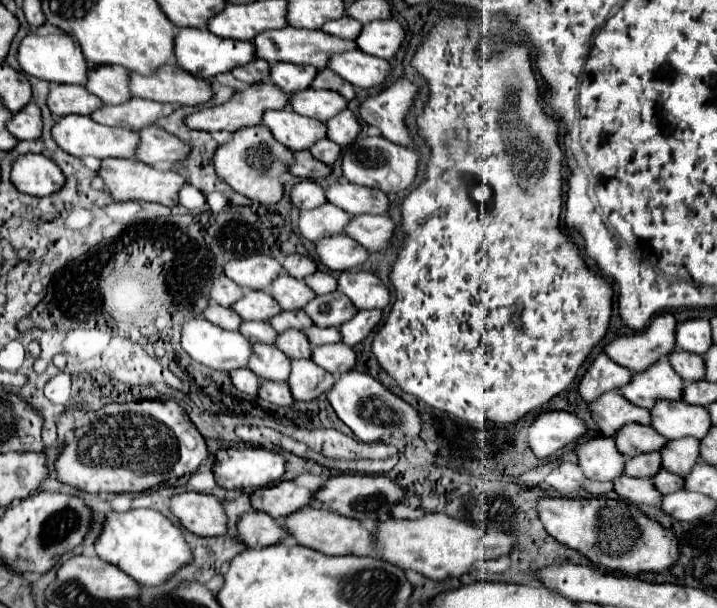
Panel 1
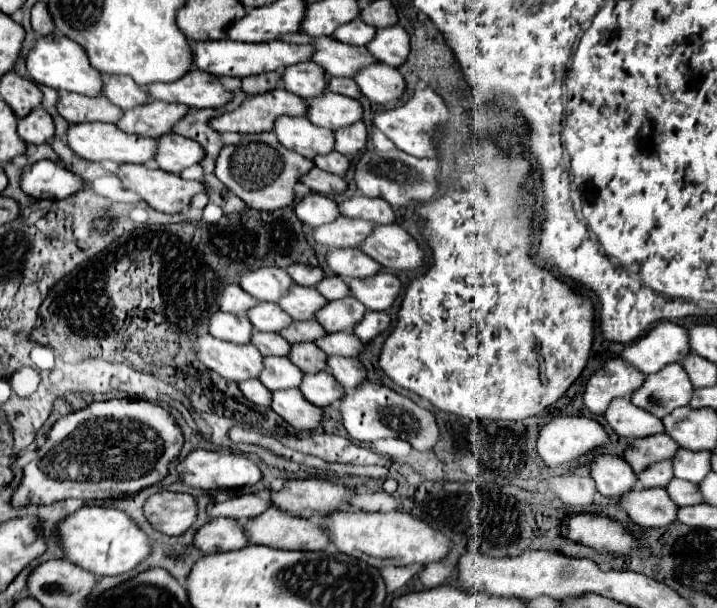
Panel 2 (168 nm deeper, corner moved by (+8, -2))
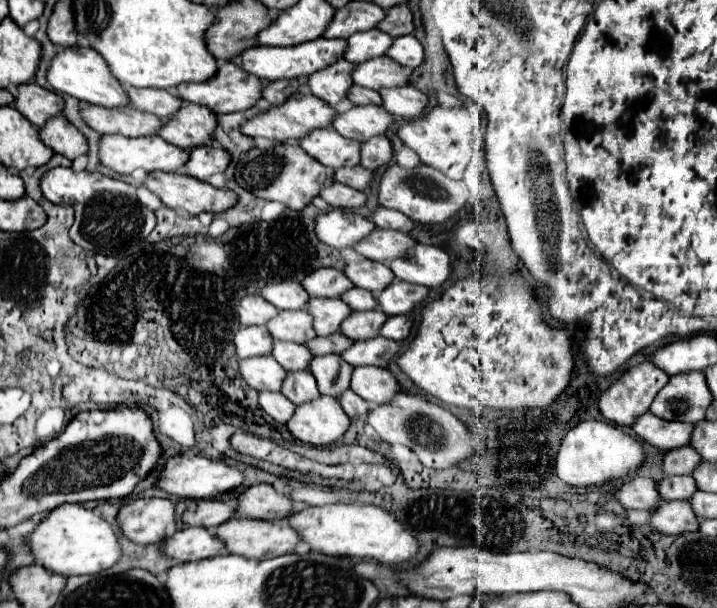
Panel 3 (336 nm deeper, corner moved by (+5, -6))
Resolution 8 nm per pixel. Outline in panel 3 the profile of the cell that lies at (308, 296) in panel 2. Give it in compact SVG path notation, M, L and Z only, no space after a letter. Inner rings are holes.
M310 298L306 312L314 318L314 330L318 336L338 332L340 322L352 312L340 298Z

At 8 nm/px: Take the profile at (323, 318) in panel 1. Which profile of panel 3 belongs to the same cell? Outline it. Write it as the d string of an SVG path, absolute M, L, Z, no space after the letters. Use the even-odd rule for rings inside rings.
M354 310L348 318L342 320L340 332L348 336L350 340L364 340L378 336L380 326L384 324L384 318L388 318L382 310Z

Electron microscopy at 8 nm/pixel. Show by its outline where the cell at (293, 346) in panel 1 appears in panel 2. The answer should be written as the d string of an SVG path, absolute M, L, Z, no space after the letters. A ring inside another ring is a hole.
M311 342L293 344L291 354L289 354L289 360L291 360L295 366L299 366L303 372L309 372L309 374L327 370L325 358L327 358L327 356L323 354L323 350L317 348L315 344L311 344Z

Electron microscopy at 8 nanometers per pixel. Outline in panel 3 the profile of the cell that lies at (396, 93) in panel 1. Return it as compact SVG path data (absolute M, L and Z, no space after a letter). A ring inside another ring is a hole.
M436 104L424 116L406 120L396 130L396 136L402 140L404 146L408 146L418 154L422 164L428 164L436 170L442 170L450 178L460 180L472 156L472 128L474 128L472 116L466 112L466 108L462 106L444 108L442 104Z

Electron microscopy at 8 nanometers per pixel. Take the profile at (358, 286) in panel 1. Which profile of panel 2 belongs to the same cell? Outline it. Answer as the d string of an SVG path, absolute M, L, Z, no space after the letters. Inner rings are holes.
M381 272L365 280L349 280L349 288L367 310L389 310L401 292L401 280L395 274Z

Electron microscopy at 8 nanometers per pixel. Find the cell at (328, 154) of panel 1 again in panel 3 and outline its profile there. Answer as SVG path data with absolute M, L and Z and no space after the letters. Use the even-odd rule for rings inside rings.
M344 166L344 168L336 168L334 170L334 180L340 184L346 184L350 188L358 188L364 190L370 186L372 180L372 172L362 168L362 166Z

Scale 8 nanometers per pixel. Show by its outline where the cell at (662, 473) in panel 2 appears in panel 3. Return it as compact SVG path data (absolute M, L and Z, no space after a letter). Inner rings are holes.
M666 476L656 488L662 500L688 500L690 494L698 490L692 476Z

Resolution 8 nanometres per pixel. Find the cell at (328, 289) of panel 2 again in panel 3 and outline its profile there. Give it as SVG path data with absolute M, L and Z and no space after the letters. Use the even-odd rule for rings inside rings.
M352 288L352 290L346 290L342 296L340 296L352 310L374 310L376 308L376 298L372 296L372 292L364 290L364 288Z

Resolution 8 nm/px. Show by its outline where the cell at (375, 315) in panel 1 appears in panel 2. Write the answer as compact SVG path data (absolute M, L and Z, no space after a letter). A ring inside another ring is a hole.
M367 312L365 318L355 326L355 334L363 340L369 342L375 336L379 336L381 332L385 332L391 324L391 318L387 312Z

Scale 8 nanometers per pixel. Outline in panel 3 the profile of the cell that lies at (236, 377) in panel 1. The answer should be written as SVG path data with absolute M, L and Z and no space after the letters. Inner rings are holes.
M258 392L258 402L264 408L266 414L270 414L276 422L286 424L292 410L296 408L292 402L288 402L288 398L284 398L280 392Z

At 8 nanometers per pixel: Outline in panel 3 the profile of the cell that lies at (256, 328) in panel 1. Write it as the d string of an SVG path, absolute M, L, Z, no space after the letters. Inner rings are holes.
M280 340L274 342L272 356L284 370L308 370L308 362L312 360L312 354L304 344L280 342Z

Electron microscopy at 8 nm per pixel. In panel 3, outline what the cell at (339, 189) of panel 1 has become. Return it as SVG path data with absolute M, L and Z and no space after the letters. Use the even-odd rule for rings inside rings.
M376 208L368 220L372 224L376 224L378 228L390 228L390 230L400 230L400 232L410 232L414 222L410 218L406 218L402 212L396 212L396 210L390 210L390 208Z

